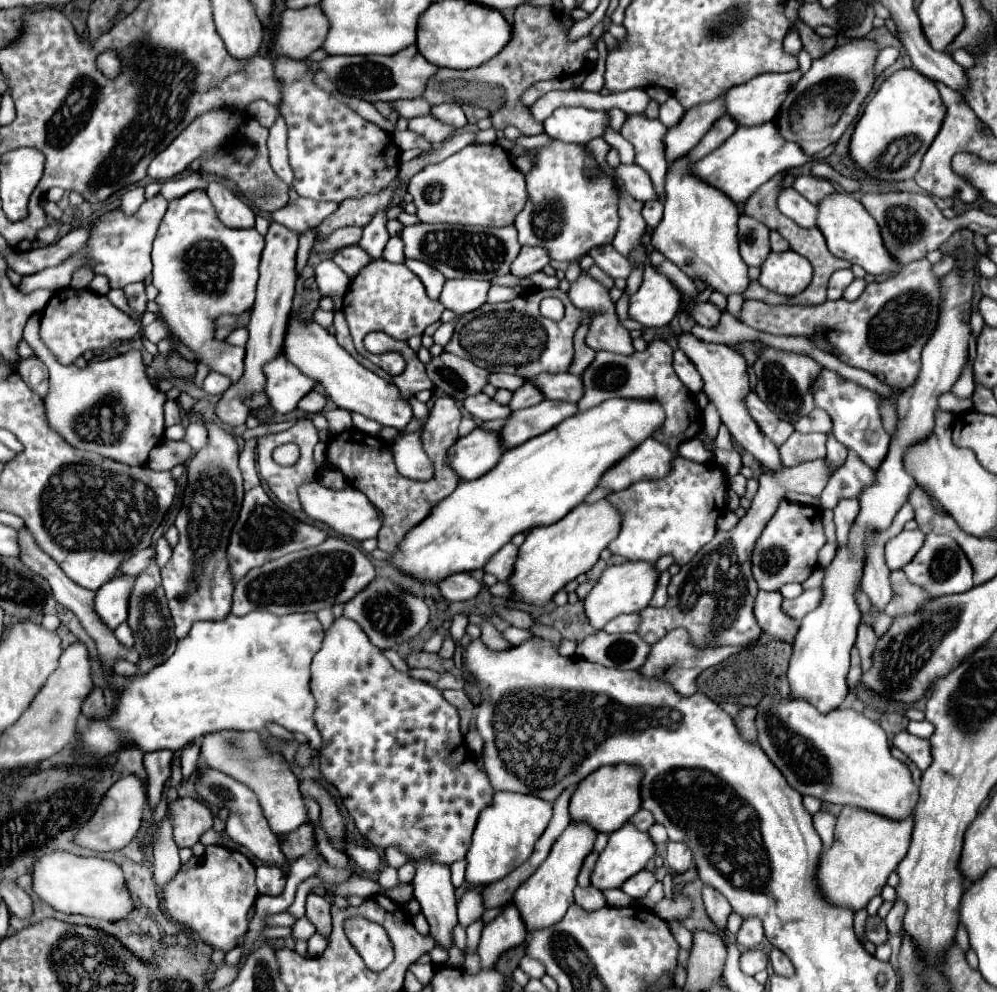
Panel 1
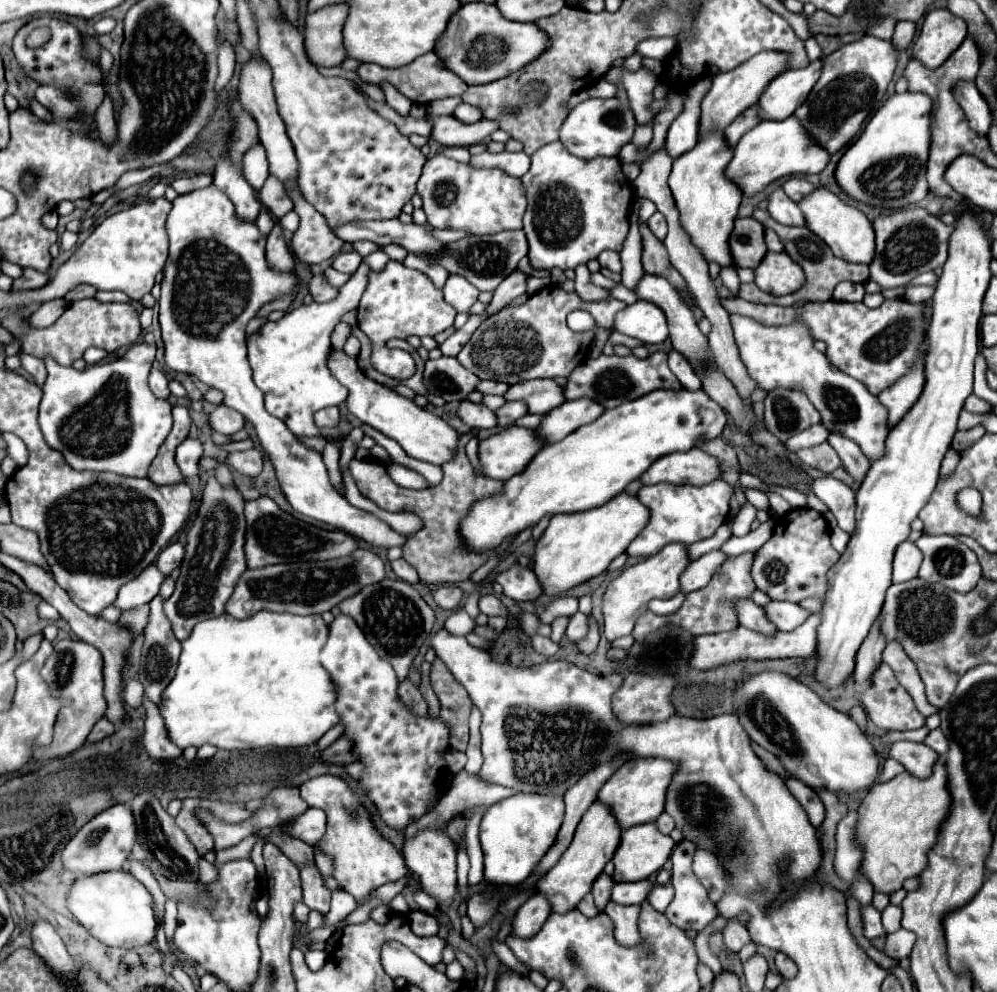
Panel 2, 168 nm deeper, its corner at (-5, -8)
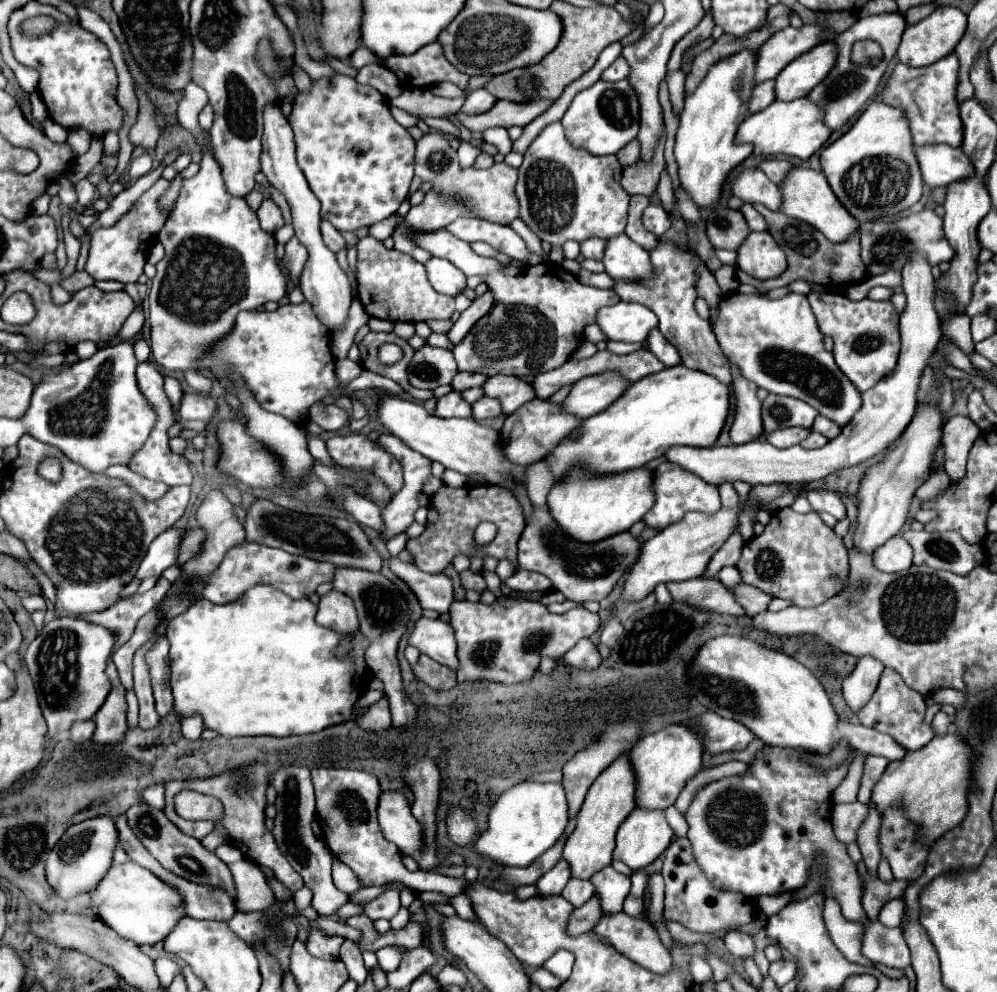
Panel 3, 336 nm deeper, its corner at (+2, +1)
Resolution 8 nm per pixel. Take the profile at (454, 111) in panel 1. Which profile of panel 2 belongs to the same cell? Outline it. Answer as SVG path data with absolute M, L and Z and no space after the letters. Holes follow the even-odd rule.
M462 103L462 105L456 107L454 117L460 119L462 123L476 123L476 121L482 119L482 111L476 109L476 107L472 107L472 105L468 105L468 103Z

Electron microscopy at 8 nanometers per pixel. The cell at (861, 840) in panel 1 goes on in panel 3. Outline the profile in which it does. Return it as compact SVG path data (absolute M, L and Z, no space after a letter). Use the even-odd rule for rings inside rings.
M957 734L935 736L919 752L907 752L903 760L889 762L881 780L875 784L871 804L883 818L889 810L901 810L917 826L915 842L925 846L947 830L959 826L967 812L967 786L971 772L971 750Z

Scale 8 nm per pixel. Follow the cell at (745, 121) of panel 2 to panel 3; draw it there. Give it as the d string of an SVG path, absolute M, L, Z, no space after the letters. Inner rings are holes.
M767 80L767 82L757 84L757 86L753 88L753 92L751 92L751 100L749 100L749 110L747 110L747 114L755 114L755 112L765 110L773 100L775 100L773 80Z

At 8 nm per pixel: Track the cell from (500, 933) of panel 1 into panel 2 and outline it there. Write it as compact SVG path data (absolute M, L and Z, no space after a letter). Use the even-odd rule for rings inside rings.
M542 893L532 895L518 909L518 913L514 917L514 935L524 937L524 939L528 939L530 935L536 935L550 913L552 913L552 907L550 907L550 901L546 899L546 895L542 895Z

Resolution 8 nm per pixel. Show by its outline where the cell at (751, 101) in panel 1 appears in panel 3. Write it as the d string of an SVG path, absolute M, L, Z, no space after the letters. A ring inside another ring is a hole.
M833 42L817 44L817 48L797 56L775 78L775 100L795 100L807 96L809 90L829 74L835 58L837 52Z

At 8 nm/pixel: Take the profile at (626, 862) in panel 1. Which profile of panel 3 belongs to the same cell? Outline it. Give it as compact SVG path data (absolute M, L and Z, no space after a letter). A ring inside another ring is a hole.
M635 808L617 830L613 858L625 862L631 870L647 868L671 842L673 830L663 810Z

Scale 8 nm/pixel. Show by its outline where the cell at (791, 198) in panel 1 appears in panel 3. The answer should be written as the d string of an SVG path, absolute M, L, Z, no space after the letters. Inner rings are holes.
M743 170L739 174L739 178L733 182L733 196L741 198L743 202L749 202L749 204L763 204L767 206L769 210L779 210L781 208L781 200L783 200L783 194L779 190L777 184L773 184L761 170Z

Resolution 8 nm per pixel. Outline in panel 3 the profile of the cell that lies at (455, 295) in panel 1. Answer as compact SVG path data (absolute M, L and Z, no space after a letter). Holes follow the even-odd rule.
M431 258L427 264L427 276L431 286L445 296L457 296L467 288L467 278L451 262L443 258Z

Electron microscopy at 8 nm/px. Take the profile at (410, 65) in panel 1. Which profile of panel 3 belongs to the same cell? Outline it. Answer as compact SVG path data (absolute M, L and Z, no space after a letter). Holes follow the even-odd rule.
M437 42L419 48L411 56L389 56L379 58L379 62L389 70L393 70L403 86L429 88L439 82L453 82L465 90L469 82L467 74L459 72L455 66L447 62Z

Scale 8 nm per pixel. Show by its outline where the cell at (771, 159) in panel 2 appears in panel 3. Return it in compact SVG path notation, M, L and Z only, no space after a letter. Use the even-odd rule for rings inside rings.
M805 98L791 100L791 102L775 100L765 110L751 114L749 118L743 120L743 124L737 130L735 144L753 144L755 156L785 154L785 156L809 160L825 144L829 134L831 134L831 130L823 124L823 112L813 102L809 102Z

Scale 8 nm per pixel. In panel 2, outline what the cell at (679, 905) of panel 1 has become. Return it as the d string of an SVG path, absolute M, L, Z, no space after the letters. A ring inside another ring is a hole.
M680 841L674 849L672 849L672 885L676 889L676 895L674 895L674 901L668 905L666 909L666 917L670 919L672 925L680 927L680 929L696 929L696 931L702 931L708 923L712 923L720 911L716 909L716 905L708 899L708 893L706 889L700 885L698 877L694 875L692 871L692 855L694 855L694 843L692 841Z

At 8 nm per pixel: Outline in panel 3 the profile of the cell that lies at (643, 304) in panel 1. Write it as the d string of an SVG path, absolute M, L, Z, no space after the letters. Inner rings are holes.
M619 302L615 306L601 308L597 324L609 340L643 342L651 328L657 328L657 316L643 304Z

